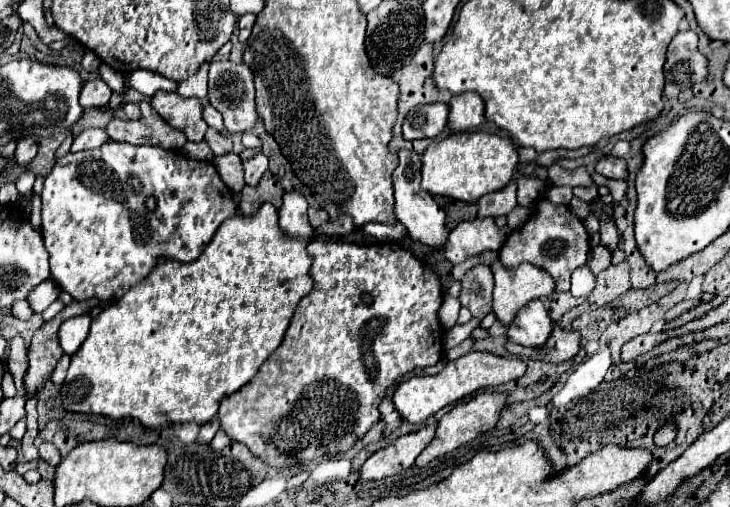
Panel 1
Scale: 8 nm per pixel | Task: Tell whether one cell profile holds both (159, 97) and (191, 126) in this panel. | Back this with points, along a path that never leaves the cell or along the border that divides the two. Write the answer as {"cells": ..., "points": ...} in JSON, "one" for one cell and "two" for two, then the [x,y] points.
{"cells":"one","points":[[180,102],[190,121]]}

